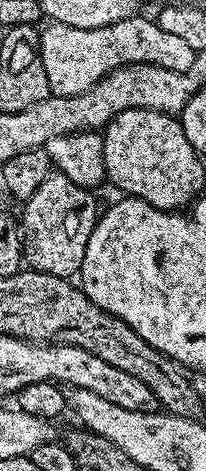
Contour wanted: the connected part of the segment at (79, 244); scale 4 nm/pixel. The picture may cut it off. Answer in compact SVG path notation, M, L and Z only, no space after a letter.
M51 170L40 182L40 190L25 200L20 228L24 233L24 260L33 271L67 278L73 277L73 272L81 273L84 250L88 250L88 238L100 215L94 195L91 189L76 186L72 178Z

